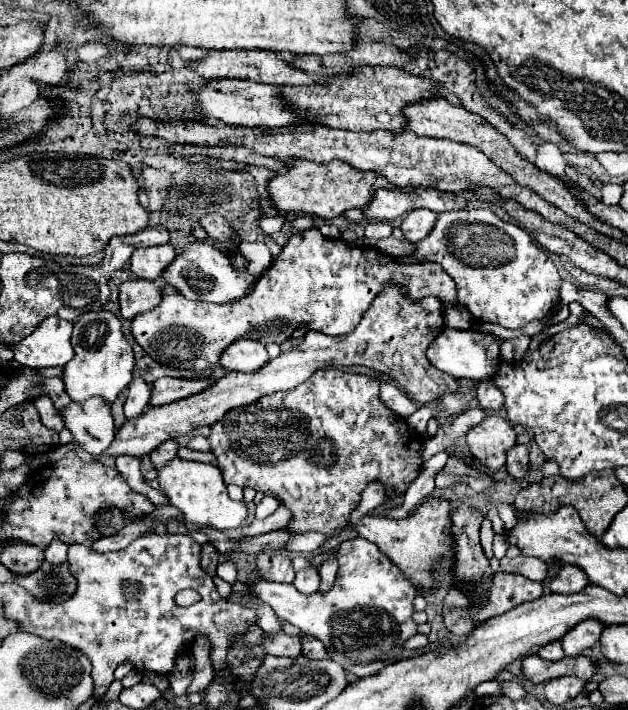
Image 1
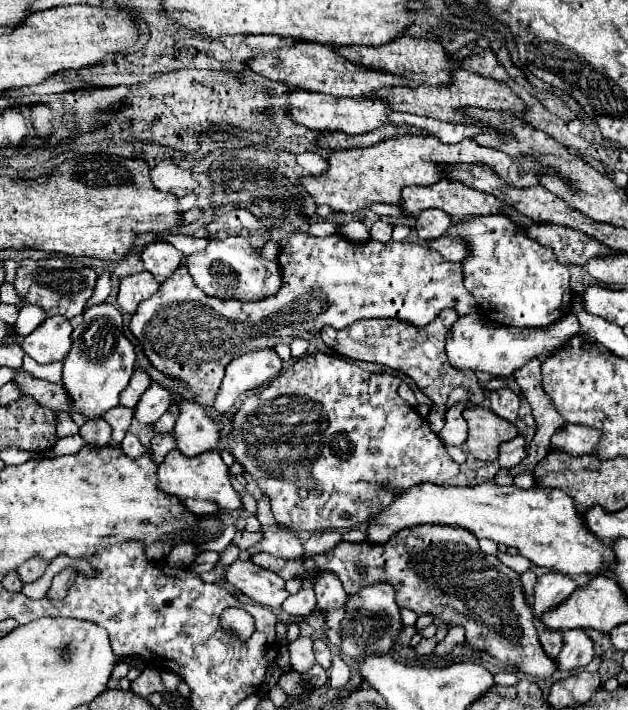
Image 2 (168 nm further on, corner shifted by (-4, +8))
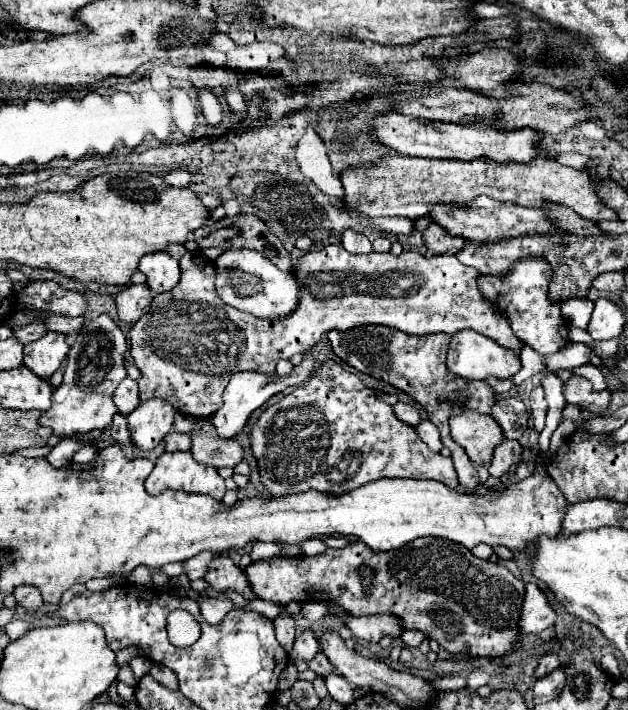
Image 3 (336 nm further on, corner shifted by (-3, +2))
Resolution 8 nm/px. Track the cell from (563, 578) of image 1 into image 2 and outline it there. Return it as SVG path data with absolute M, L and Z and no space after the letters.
M547 573L537 579L535 587L535 597L533 597L533 611L535 617L543 615L543 611L559 605L565 601L573 591L577 583L569 575L559 575L559 573Z

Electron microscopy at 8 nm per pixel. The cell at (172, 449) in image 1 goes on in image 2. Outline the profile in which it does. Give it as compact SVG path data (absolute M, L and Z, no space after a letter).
M189 401L181 403L181 415L175 423L173 435L177 451L187 457L195 457L219 445L219 427L199 405Z

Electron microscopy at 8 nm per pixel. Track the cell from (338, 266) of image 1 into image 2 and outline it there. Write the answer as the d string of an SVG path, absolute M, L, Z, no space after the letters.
M299 231L293 233L287 245L281 249L279 265L279 291L257 303L221 301L217 297L209 297L199 287L195 287L191 275L185 271L183 265L179 265L177 271L159 285L157 295L137 307L131 317L129 329L139 339L145 355L149 357L155 369L169 377L185 381L191 393L195 393L201 403L211 405L225 375L225 365L241 353L255 351L261 347L275 347L277 343L291 343L295 337L303 337L309 341L325 325L333 329L345 329L359 319L397 317L417 327L423 327L425 323L433 321L437 313L441 313L445 307L453 307L459 315L469 315L477 311L477 301L463 287L461 263L443 261L441 255L417 243L381 243L373 239L365 243L353 243L339 233L333 233L329 237L315 237L311 233Z

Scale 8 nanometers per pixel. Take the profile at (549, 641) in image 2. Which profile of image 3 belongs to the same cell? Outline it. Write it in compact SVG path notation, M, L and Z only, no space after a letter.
M550 653L550 655L544 655L540 661L538 661L538 667L534 671L536 677L546 677L548 673L552 673L554 669L560 667L560 661L558 661L558 655Z

